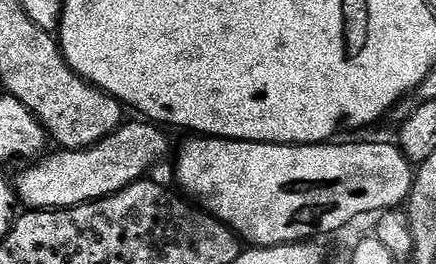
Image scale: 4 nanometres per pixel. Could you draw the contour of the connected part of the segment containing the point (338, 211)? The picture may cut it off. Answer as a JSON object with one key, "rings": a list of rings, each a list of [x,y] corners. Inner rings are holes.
{"rings":[[[190,137],[178,151],[176,158],[176,183],[197,206],[214,215],[221,223],[225,223],[235,235],[241,237],[247,244],[254,247],[278,247],[282,243],[305,243],[317,240],[317,235],[330,235],[341,229],[345,223],[353,221],[357,215],[370,215],[391,210],[390,195],[409,196],[414,184],[415,168],[402,153],[402,148],[390,143],[338,143],[342,141],[327,141],[325,143],[245,143],[239,139],[216,139],[213,137]]]}

